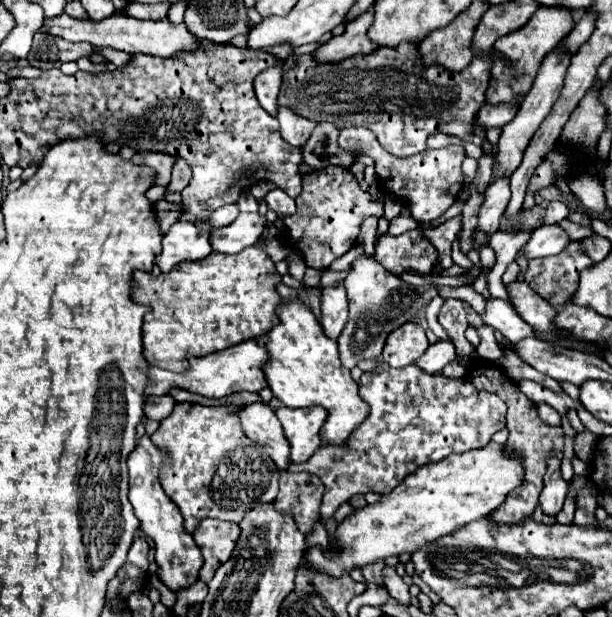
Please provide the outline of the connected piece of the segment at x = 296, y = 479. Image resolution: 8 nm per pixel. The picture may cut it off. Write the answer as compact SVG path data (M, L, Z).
M300 472L280 476L280 492L272 502L278 512L292 516L302 534L310 534L318 522L318 510L322 502L324 486L316 474Z

